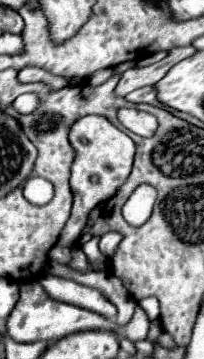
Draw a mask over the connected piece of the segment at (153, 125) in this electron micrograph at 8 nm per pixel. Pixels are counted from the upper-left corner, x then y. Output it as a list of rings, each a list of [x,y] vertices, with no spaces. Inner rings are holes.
[[[122,108],[118,112],[118,120],[128,128],[128,130],[134,132],[134,134],[143,137],[152,137],[156,128],[158,128],[158,120],[144,111],[136,110],[135,108]]]

